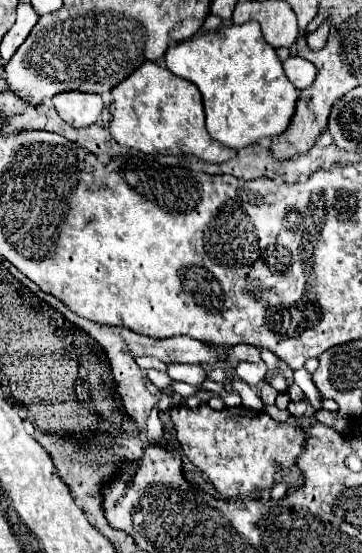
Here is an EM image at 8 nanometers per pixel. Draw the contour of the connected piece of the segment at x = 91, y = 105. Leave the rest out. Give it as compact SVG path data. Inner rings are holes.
M65 91L55 95L55 107L61 119L73 127L87 127L95 123L103 109L101 95L81 93L81 91Z

